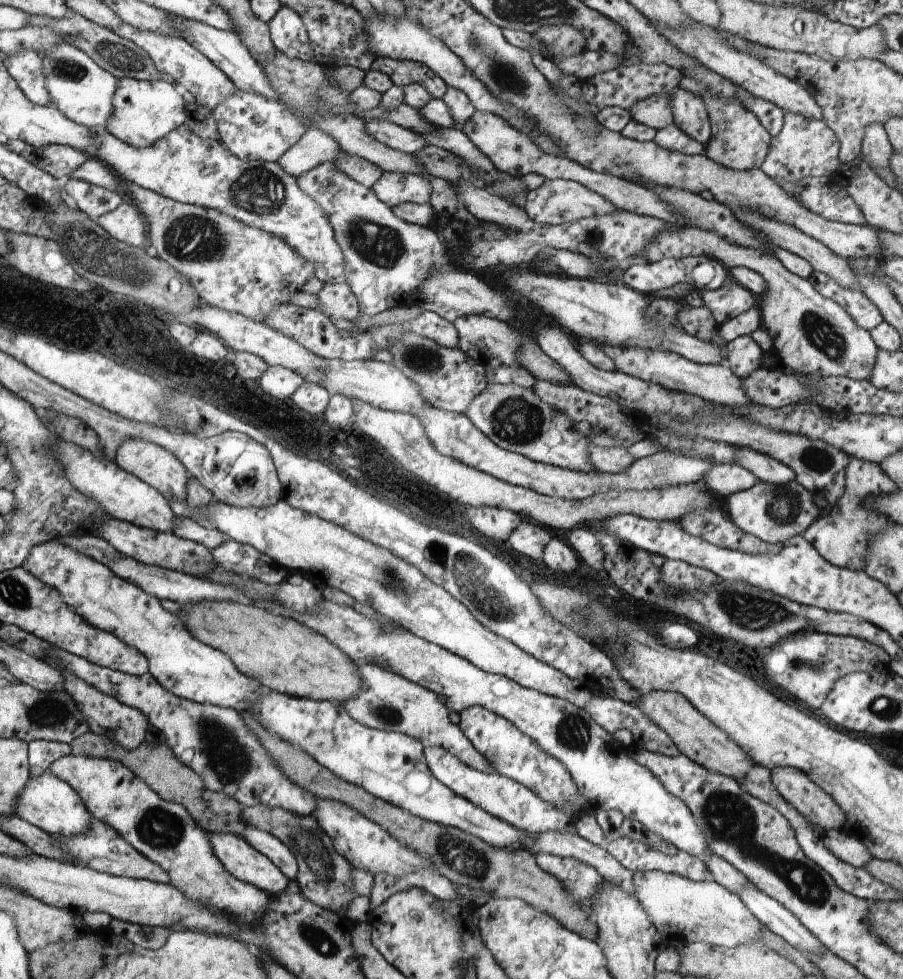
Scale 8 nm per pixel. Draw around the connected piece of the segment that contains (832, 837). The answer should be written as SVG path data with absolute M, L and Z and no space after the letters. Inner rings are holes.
M842 830L823 831L824 846L843 862L849 863L854 867L864 867L872 860L873 856L867 851L863 842Z

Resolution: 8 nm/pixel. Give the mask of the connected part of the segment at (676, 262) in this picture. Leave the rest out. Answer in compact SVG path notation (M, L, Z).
M687 256L675 259L662 259L646 264L630 265L622 274L622 282L638 292L651 296L651 293L658 292L662 288L672 288L676 284L690 284L695 289L718 290L726 282L726 270L720 262L706 258L706 256Z

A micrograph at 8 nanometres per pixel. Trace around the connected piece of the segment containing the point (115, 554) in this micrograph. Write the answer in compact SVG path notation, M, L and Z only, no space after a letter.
M82 534L82 536L58 536L56 538L60 544L92 558L92 560L100 561L100 564L104 564L106 568L112 569L113 573L116 573L116 576L122 578L130 584L139 585L141 589L144 589L144 592L151 593L152 596L159 597L160 600L174 600L178 602L180 606L184 604L194 604L194 602L202 602L202 600L234 600L242 604L252 604L250 598L246 598L242 592L238 592L236 588L232 586L224 586L224 584L214 584L210 580L202 580L201 578L196 577L195 575L187 575L186 573L176 572L162 568L160 566L148 565L141 562L138 562L134 558L130 558L121 552L118 552L114 546L108 544L106 540L102 538Z

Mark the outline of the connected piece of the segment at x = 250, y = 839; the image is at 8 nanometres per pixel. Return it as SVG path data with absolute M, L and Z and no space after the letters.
M252 827L240 835L248 844L271 860L290 882L298 878L299 862L295 853L279 837L262 829Z

